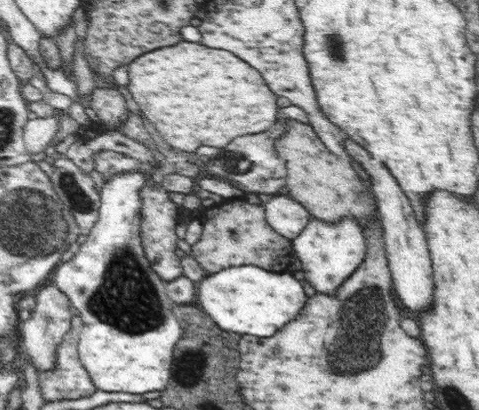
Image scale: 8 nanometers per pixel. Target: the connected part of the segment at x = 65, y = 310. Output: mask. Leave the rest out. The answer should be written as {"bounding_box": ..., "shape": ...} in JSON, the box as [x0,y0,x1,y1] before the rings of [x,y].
{"bounding_box":[18,284,74,375],"shape":[[[46,284],[35,298],[36,304],[31,317],[21,321],[18,333],[24,341],[24,349],[28,357],[41,375],[43,372],[50,372],[56,368],[56,350],[62,344],[62,338],[65,338],[69,332],[70,321],[74,315],[70,312],[70,299],[55,284]]]}

